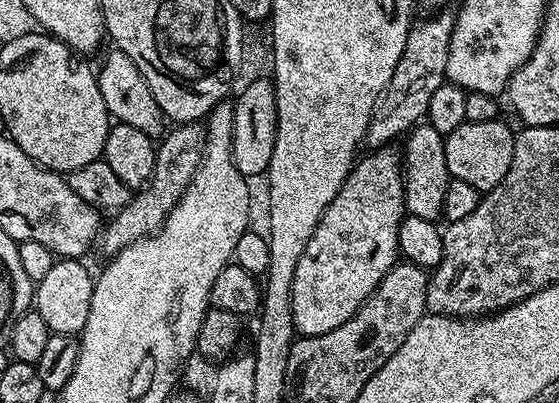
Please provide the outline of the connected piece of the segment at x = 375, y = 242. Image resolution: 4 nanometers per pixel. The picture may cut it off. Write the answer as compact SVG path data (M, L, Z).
M387 146L371 151L366 154L370 156L363 155L355 163L344 182L344 186L340 186L336 198L332 198L328 210L324 210L312 238L308 238L308 246L304 246L304 254L300 258L300 262L296 262L296 278L292 278L292 318L294 319L294 331L298 336L328 334L328 330L336 330L336 326L348 322L348 318L352 318L352 314L356 314L360 305L378 289L382 280L393 273L395 264L399 263L398 235L400 234L402 220L408 213L406 211L406 199L404 198L404 182L402 181L402 157L397 151L393 152L392 149L393 147Z

